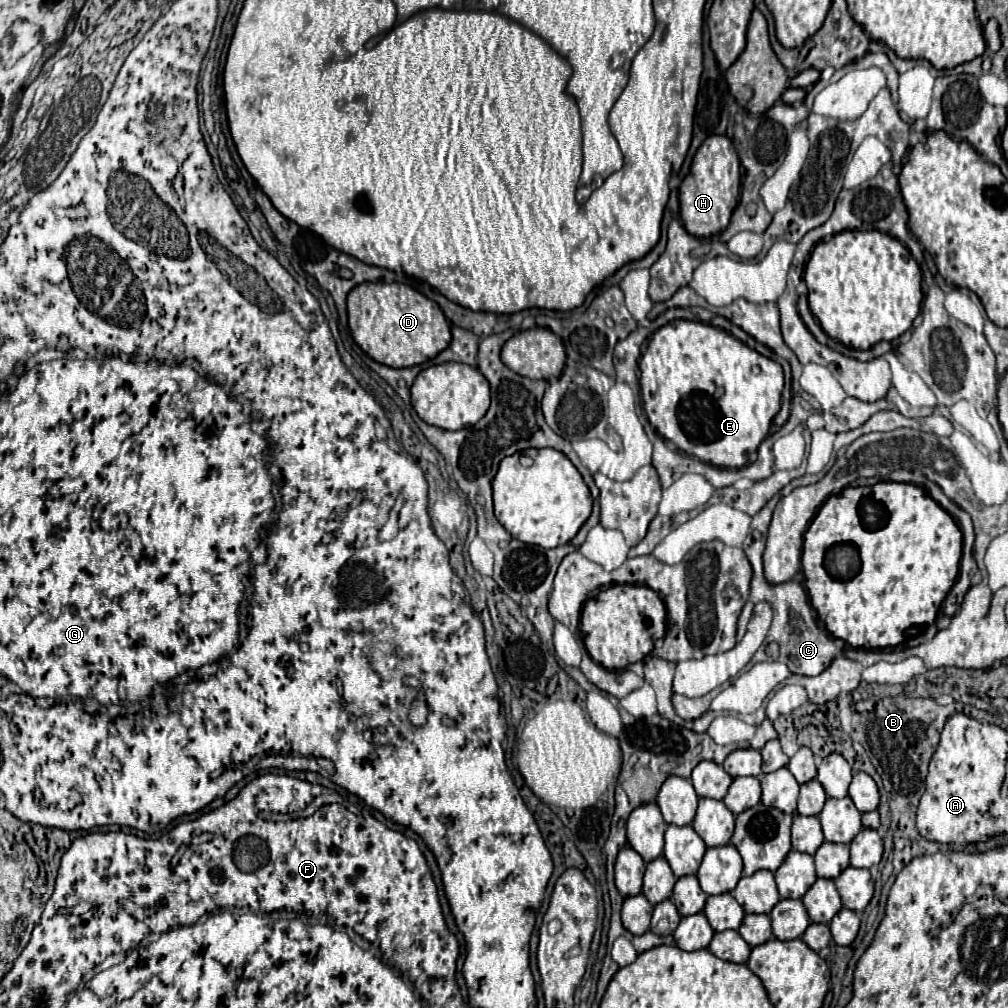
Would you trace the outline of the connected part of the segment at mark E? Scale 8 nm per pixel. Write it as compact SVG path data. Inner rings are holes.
M672 320L668 322L666 326L662 326L650 340L646 352L642 354L640 358L640 392L642 392L642 402L644 402L644 410L648 414L648 420L650 424L656 428L656 432L664 438L664 440L670 440L676 444L678 450L690 454L690 456L696 456L698 460L702 462L708 462L712 466L722 466L722 468L742 468L750 462L750 456L758 450L760 442L768 436L770 432L770 426L772 426L772 420L774 416L778 414L780 410L780 396L782 396L782 388L784 388L784 372L782 372L782 366L762 354L758 354L756 350L748 348L746 344L742 344L740 340L736 340L732 334L720 330L720 328L714 328L714 326L708 326L708 324L702 324L702 322L694 322L694 320ZM722 386L724 388L724 394L722 398L716 398L714 392L716 388Z

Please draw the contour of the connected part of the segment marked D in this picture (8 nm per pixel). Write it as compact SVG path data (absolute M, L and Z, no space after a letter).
M364 282L348 294L348 326L356 344L376 362L410 368L434 360L452 342L450 322L440 306L406 284Z

